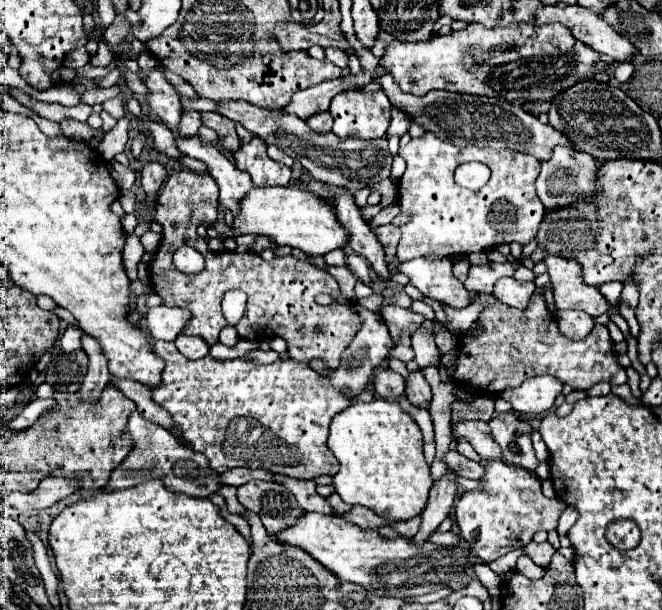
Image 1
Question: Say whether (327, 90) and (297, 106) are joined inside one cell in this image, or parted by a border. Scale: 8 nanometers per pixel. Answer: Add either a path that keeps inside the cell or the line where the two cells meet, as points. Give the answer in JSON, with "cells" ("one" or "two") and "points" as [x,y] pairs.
{"cells":"one","points":[[312,94]]}

